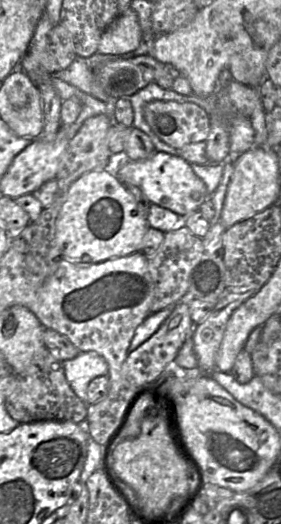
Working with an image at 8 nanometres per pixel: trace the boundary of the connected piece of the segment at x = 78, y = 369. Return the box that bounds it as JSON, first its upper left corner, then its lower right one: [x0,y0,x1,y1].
[62,352,108,402]

